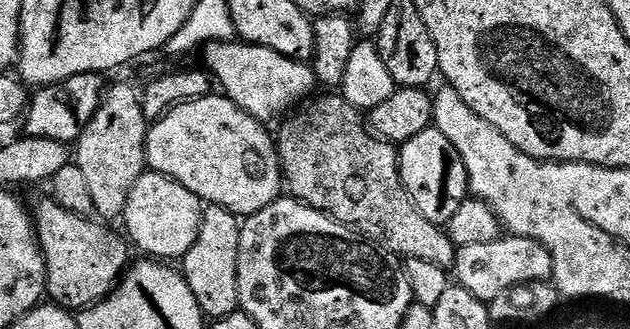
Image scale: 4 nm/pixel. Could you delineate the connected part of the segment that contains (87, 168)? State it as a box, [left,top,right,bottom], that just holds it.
[77,85,148,218]

